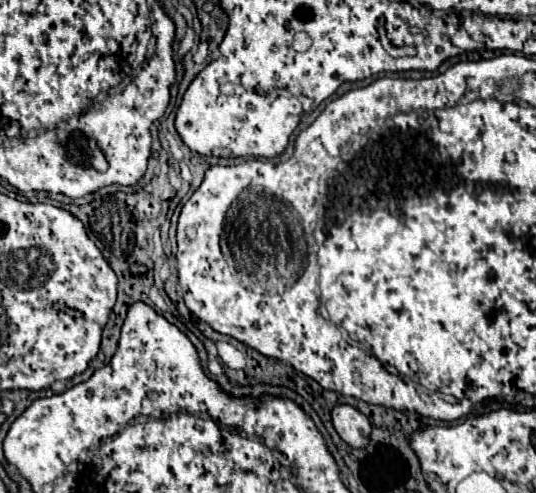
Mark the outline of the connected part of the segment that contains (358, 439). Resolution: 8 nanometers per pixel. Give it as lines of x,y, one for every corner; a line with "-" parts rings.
339,404
331,410
331,420
333,420
333,426
335,426
337,434
341,436
341,440
345,440
349,446
363,448
367,444
369,432
371,432
371,422
357,408
353,408
349,404

